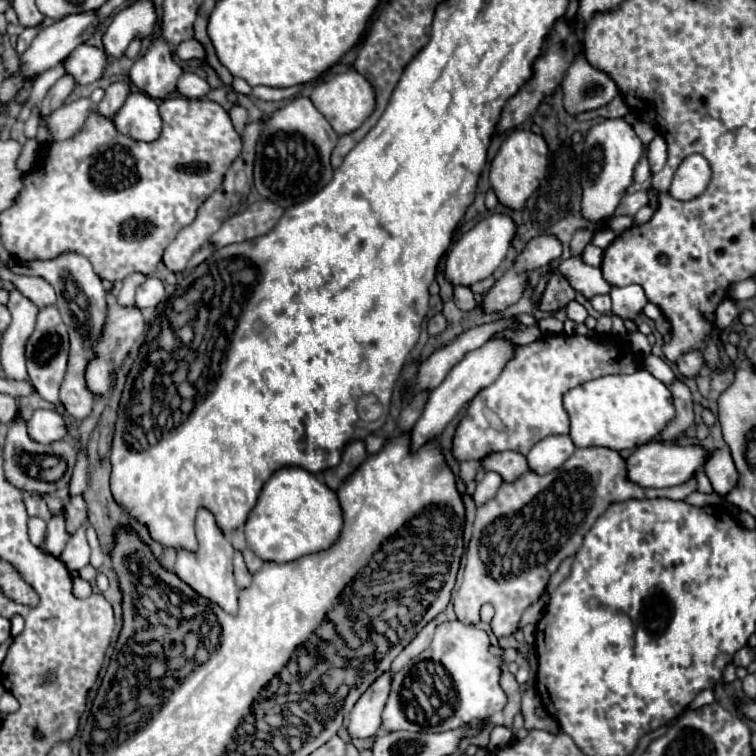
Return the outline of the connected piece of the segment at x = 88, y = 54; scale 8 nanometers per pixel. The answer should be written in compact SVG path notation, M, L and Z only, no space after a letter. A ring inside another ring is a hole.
M78 45L64 61L64 69L66 73L76 81L76 85L90 85L94 81L98 81L104 73L108 59L106 53L98 47L90 47L90 45Z

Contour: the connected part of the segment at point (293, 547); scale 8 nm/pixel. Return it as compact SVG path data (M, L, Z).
M286 467L276 471L262 487L258 503L246 521L248 547L260 559L272 561L272 563L286 563L310 553L324 551L338 541L340 533L342 533L342 509L338 505L338 495L326 483L322 483L318 475L312 475L300 467Z

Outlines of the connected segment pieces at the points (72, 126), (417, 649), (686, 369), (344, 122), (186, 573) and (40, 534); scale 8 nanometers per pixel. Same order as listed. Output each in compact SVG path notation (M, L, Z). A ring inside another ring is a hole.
M78 99L54 111L48 119L48 127L52 131L54 141L64 141L78 135L92 111L94 111L94 103L90 99Z
M432 619L432 621L402 649L402 653L394 659L390 671L402 669L402 665L406 665L412 657L416 657L416 655L420 655L424 649L428 649L428 647L430 647L430 641L432 641L432 635L434 635L434 629L436 629L436 619Z
M690 351L690 353L684 353L676 365L678 365L678 371L682 373L684 379L694 379L700 373L704 361L698 351Z
M344 71L336 77L332 77L330 81L324 81L320 85L316 85L312 89L312 95L310 99L314 101L314 107L330 121L332 129L338 133L338 135L344 135L344 133L350 133L354 129L358 129L366 117L370 117L370 113L374 111L374 89L372 85L368 83L368 79L364 75L360 75L358 71Z
M200 509L196 517L196 539L198 539L198 551L188 553L188 551L178 551L176 559L176 575L192 587L198 595L210 599L212 603L218 603L226 613L236 615L238 613L238 589L234 583L234 573L232 573L232 555L234 549L230 541L222 535L222 531L216 527L214 515L208 509Z
M30 517L28 519L28 535L34 545L40 545L46 535L46 521L42 521L38 517Z

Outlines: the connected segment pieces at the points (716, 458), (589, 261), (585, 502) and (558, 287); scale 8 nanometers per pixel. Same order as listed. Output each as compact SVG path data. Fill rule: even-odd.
M714 449L704 463L704 473L710 479L714 493L720 497L726 497L738 483L738 471L728 449Z
M586 245L584 251L582 251L582 261L586 265L592 265L592 267L600 267L602 263L602 249L600 247L594 247L594 245Z
M602 447L576 449L574 455L560 469L556 469L554 473L536 475L536 473L526 471L518 481L514 481L510 485L502 483L496 497L476 511L472 539L470 539L468 551L466 551L464 581L462 581L462 587L458 589L456 599L454 599L456 617L460 621L466 621L466 623L476 623L480 605L488 601L496 609L496 613L492 617L492 633L498 639L516 633L522 613L534 601L538 601L538 597L544 593L544 589L548 585L548 579L558 569L560 561L566 559L568 555L574 555L580 549L580 545L584 541L584 535L590 531L590 527L596 523L596 519L612 503L622 503L622 501L630 501L630 499L656 499L656 497L684 499L686 495L694 493L696 489L698 489L696 477L692 477L686 483L676 485L676 487L642 489L640 485L634 485L632 481L626 481L624 459L616 451L602 449Z
M552 275L540 297L540 311L556 313L558 309L566 307L574 299L574 295L576 291L570 287L570 283L562 275Z

